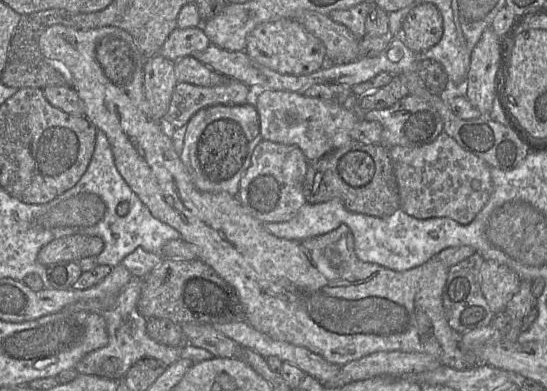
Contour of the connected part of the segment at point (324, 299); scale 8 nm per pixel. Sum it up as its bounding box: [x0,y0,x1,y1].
[39,25,475,370]

